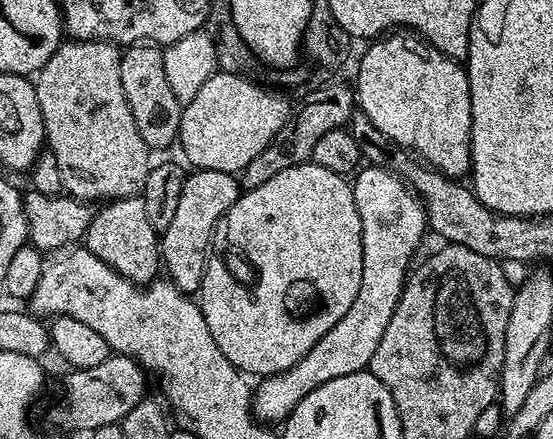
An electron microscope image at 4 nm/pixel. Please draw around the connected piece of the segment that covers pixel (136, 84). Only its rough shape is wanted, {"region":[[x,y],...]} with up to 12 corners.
{"region":[[162,49],[122,51],[121,88],[141,140],[174,147],[183,106]]}

